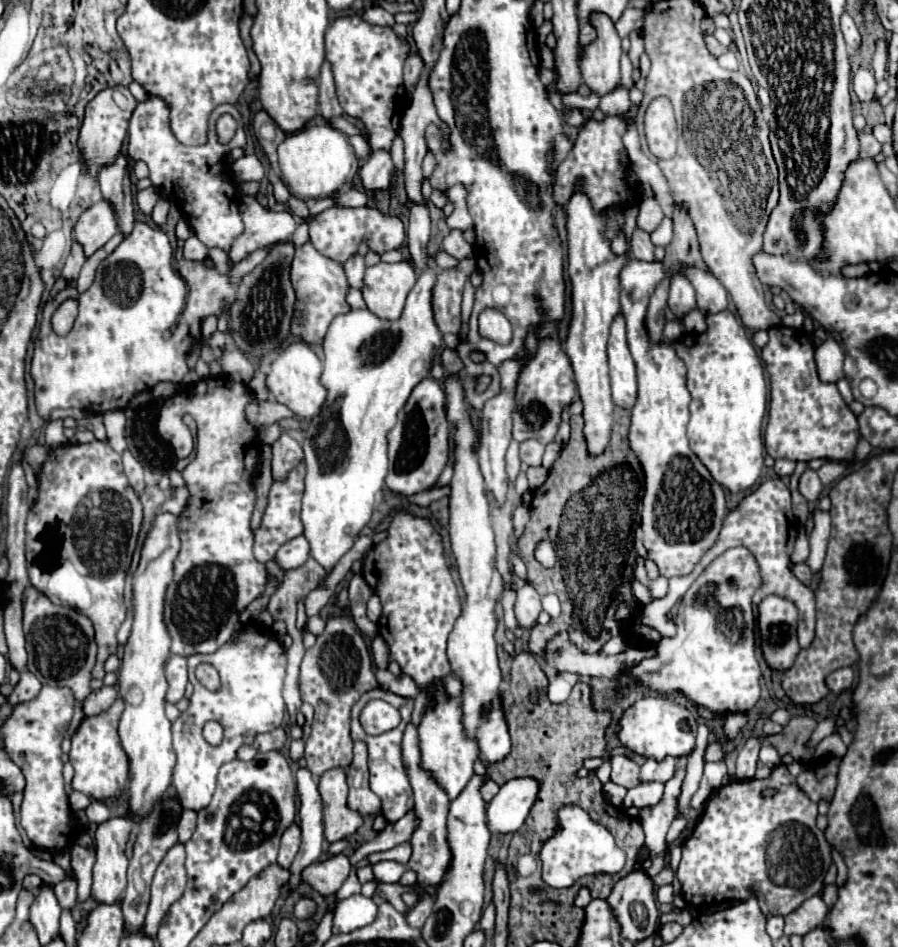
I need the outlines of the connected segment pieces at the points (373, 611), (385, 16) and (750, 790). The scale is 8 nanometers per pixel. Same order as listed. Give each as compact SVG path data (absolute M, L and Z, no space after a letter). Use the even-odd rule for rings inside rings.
M372 595L370 597L370 601L368 601L368 619L372 621L372 623L376 623L378 619L380 619L380 613L382 613L382 607L380 607L380 599L376 597L376 595Z
M368 7L362 17L364 17L370 25L388 25L388 27L394 25L394 15L388 13L388 11L382 9L382 7Z
M776 765L766 779L730 781L720 787L704 807L692 835L684 841L678 879L682 883L682 897L688 907L722 901L746 901L754 895L766 917L788 915L796 911L806 899L818 895L824 887L824 875L832 863L830 845L816 825L816 805L796 787L794 777L786 765ZM764 787L774 787L778 793L772 799L760 797Z

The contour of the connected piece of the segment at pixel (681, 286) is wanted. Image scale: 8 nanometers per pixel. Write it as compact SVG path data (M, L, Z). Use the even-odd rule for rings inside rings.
M674 275L670 279L670 293L668 293L668 307L672 313L682 319L688 311L696 309L696 297L694 297L694 287L690 281L682 275Z

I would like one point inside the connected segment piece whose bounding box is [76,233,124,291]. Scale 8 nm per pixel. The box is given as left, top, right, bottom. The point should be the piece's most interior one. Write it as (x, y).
(88, 271)

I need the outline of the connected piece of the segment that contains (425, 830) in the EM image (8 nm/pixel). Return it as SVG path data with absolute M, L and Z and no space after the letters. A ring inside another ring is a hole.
M408 723L402 739L402 755L406 761L406 767L410 769L410 785L414 789L414 807L418 817L418 829L412 835L412 857L410 857L410 869L418 875L420 885L438 885L446 871L450 869L452 851L448 845L448 827L446 827L446 815L448 815L448 797L446 793L436 785L436 781L420 769L420 751L418 751L418 733L416 725Z

